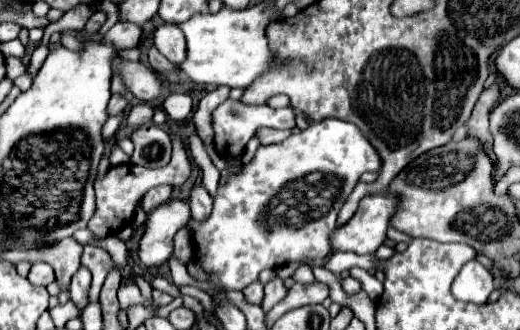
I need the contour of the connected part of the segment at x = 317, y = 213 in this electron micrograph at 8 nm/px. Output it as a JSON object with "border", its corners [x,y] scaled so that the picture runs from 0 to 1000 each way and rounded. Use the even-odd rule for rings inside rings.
{"border":[[[642,355],[596,373],[585,397],[558,409],[542,433],[500,445],[485,494],[469,500],[465,524],[442,530],[442,548],[419,567],[408,652],[388,676],[373,664],[362,676],[388,809],[423,870],[438,882],[465,882],[496,845],[504,815],[535,815],[558,791],[588,797],[604,779],[631,773],[638,755],[635,712],[646,694],[646,658],[654,627],[677,585],[692,530],[704,518],[727,524],[731,506],[735,482],[715,433],[696,409],[696,397],[688,397],[685,379]]]}

